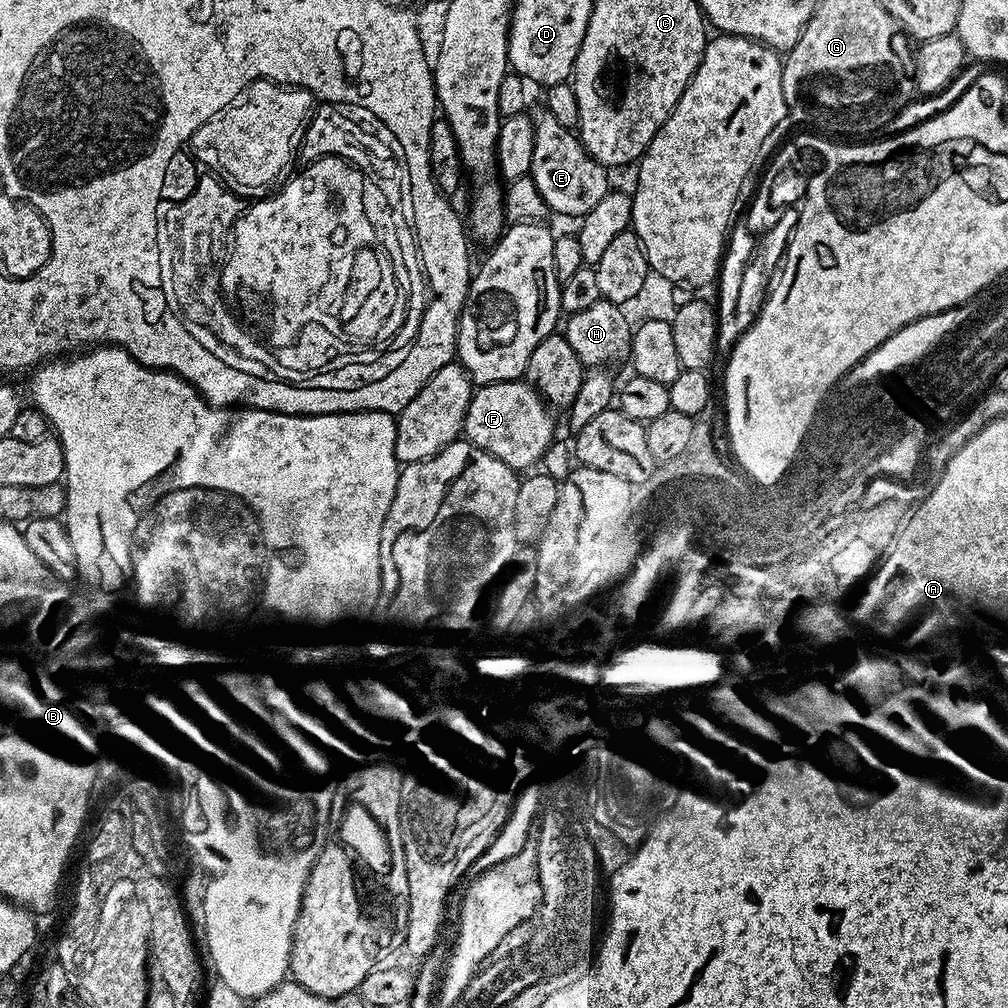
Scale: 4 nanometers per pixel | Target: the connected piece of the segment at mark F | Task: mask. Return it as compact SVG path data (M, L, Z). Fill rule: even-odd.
M523 379L482 384L473 391L470 398L462 436L468 443L478 446L489 452L494 458L498 458L507 468L521 470L520 468L528 468L531 464L539 465L543 461L548 447L554 443L552 431L555 430L556 424L552 421L552 416L548 411L550 408L544 397L536 391L533 385Z

